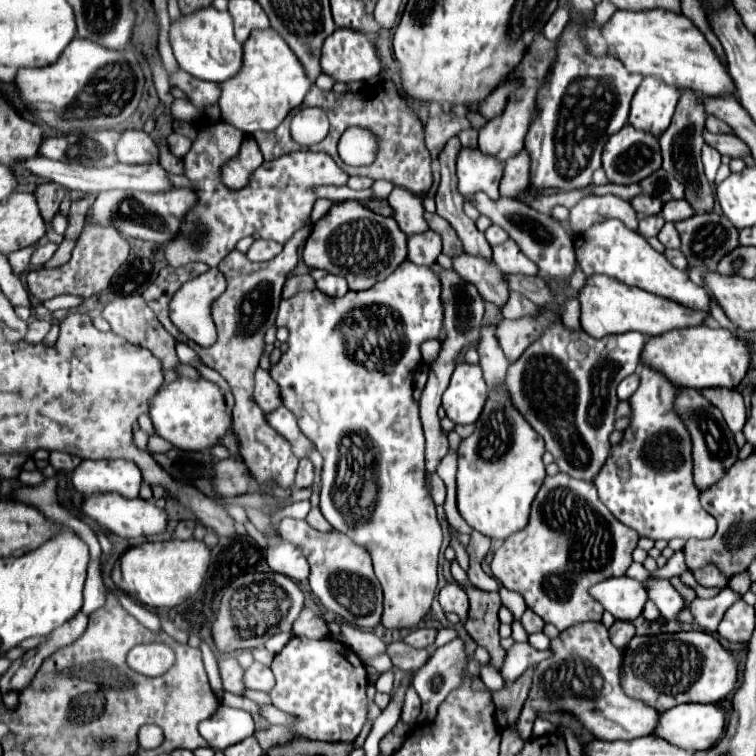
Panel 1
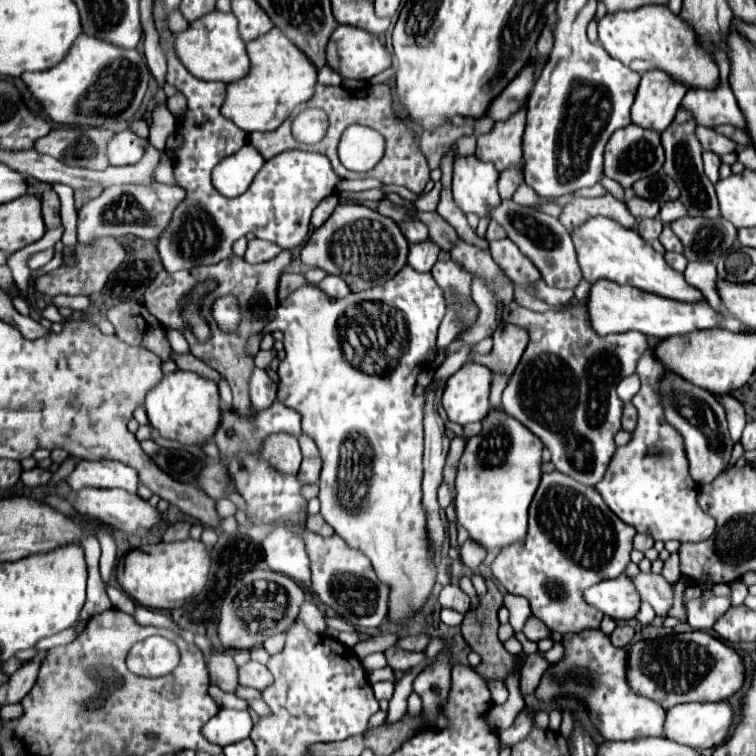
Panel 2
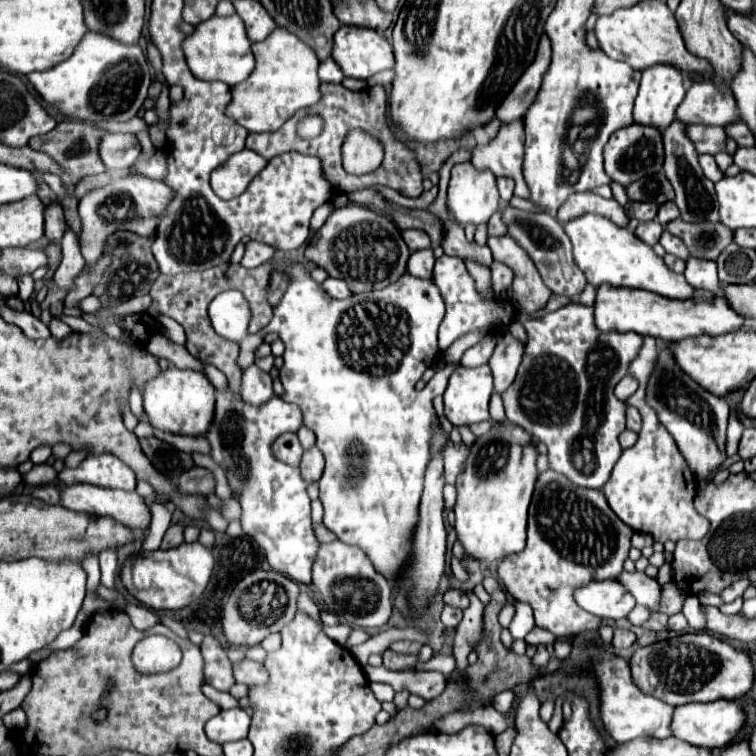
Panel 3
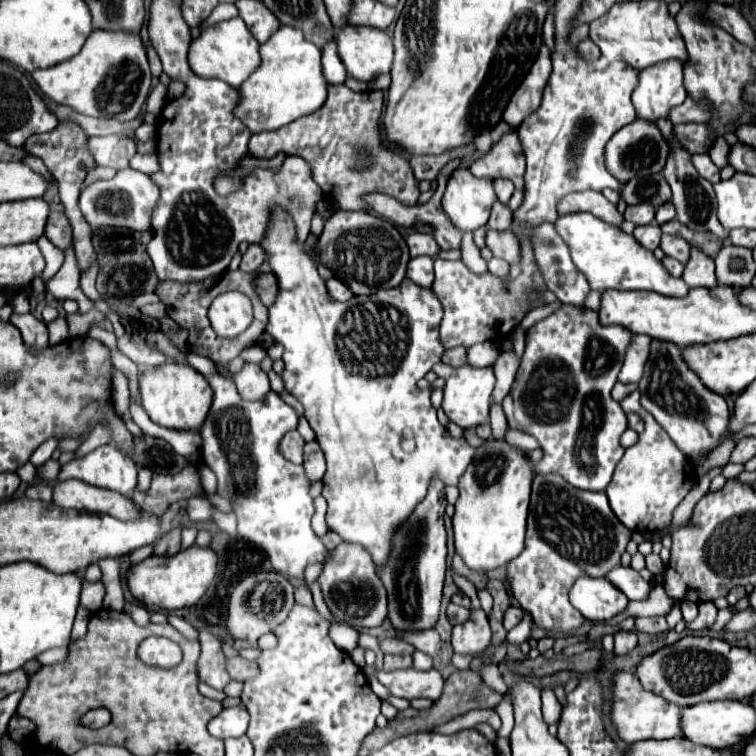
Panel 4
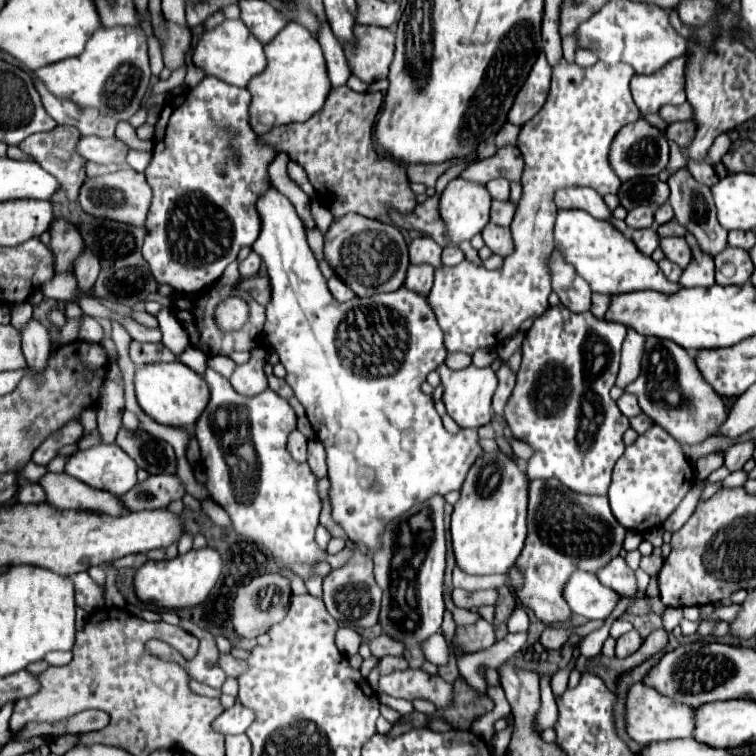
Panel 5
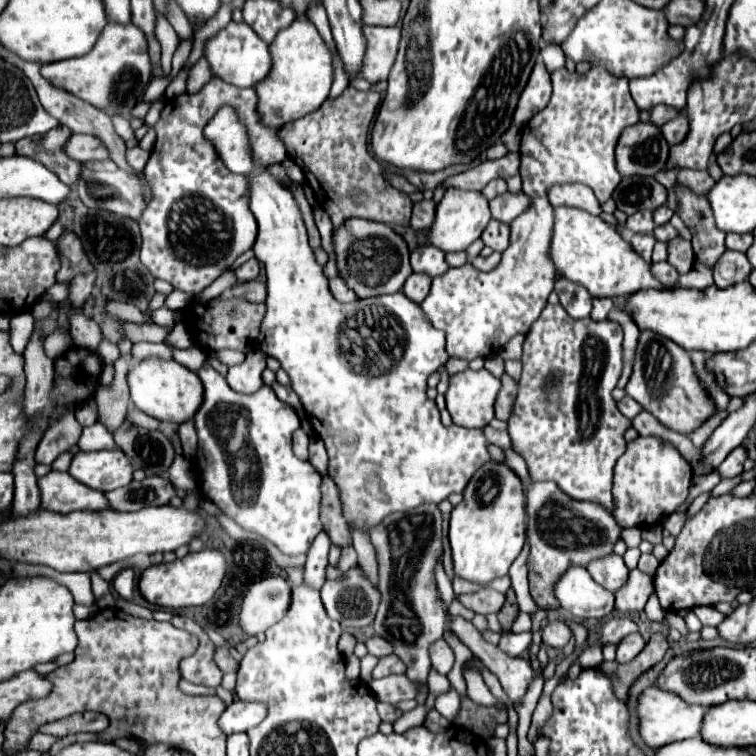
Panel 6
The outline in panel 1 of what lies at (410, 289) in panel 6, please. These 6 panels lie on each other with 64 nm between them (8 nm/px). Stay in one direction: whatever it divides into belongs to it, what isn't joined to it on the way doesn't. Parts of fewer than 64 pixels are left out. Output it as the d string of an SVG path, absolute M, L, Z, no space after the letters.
M428 230L428 234L408 238L408 260L416 262L418 266L432 266L440 252L442 252L440 236L432 230Z

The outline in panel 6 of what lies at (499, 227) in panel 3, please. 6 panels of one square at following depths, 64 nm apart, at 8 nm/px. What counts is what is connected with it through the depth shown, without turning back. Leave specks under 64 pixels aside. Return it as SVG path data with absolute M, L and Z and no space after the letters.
M504 192L490 200L492 218L510 224L514 218L518 218L522 212L526 212L532 204L532 198L524 192Z

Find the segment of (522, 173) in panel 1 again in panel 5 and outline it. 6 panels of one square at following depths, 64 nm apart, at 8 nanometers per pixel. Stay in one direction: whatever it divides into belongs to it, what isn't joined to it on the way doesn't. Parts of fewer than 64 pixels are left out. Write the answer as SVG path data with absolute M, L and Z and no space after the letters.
M496 178L496 180L492 180L492 182L486 184L486 190L490 192L492 198L506 200L508 194L510 194L510 182L506 178Z

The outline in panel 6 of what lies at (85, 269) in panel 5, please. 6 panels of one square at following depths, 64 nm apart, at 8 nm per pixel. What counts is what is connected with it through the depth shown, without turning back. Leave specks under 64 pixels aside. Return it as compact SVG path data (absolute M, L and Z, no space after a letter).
M90 272L88 276L86 274L78 276L76 282L70 284L70 296L68 298L70 298L74 310L78 310L78 308L82 308L86 304L88 296L90 296L90 290L94 286L94 280L96 280L96 276L94 276L94 272Z

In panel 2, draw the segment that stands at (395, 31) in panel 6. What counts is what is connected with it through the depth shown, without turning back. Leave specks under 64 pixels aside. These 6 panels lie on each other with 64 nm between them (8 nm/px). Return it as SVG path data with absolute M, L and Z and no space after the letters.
M338 26L334 30L328 42L326 60L342 78L354 78L354 80L370 80L372 76L392 66L392 56L386 50L386 46L380 42L380 38L372 32L366 32L354 26Z

